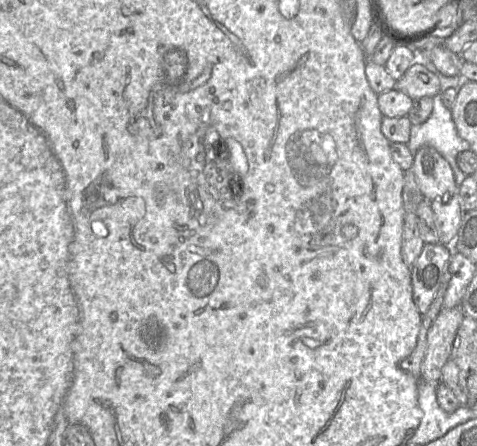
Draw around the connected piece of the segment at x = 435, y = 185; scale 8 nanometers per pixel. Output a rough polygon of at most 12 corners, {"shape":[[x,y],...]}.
{"shape":[[433,147],[417,150],[411,171],[424,200],[458,193],[450,164]]}

